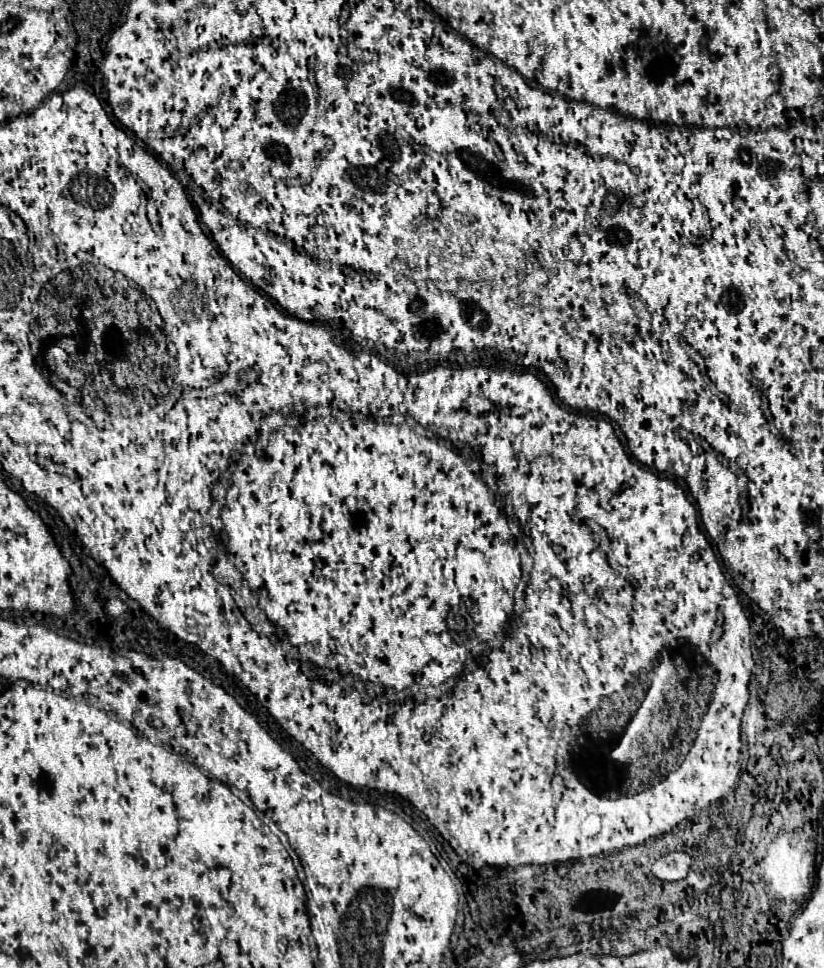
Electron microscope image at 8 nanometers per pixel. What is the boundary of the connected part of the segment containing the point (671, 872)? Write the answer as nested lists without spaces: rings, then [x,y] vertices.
[[[682,851],[668,853],[652,865],[652,875],[662,881],[680,881],[688,875],[688,871],[690,871],[690,855]]]

